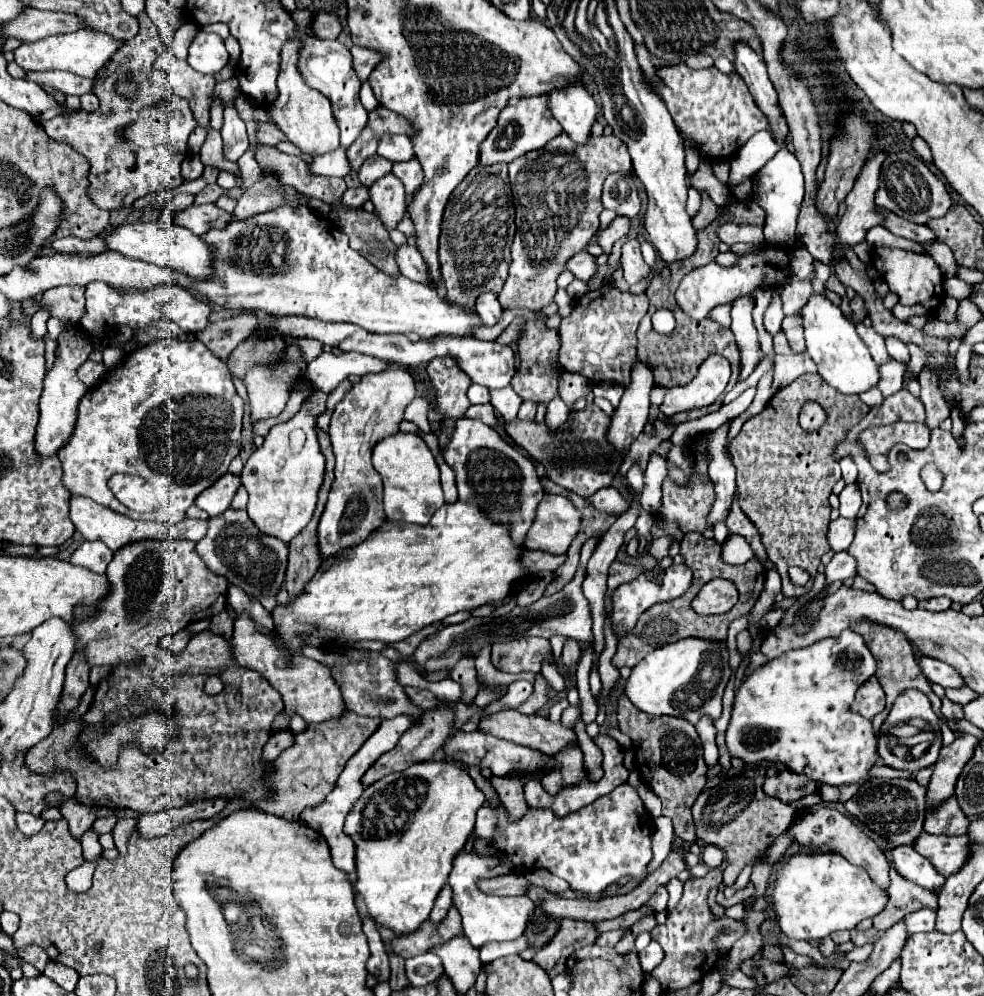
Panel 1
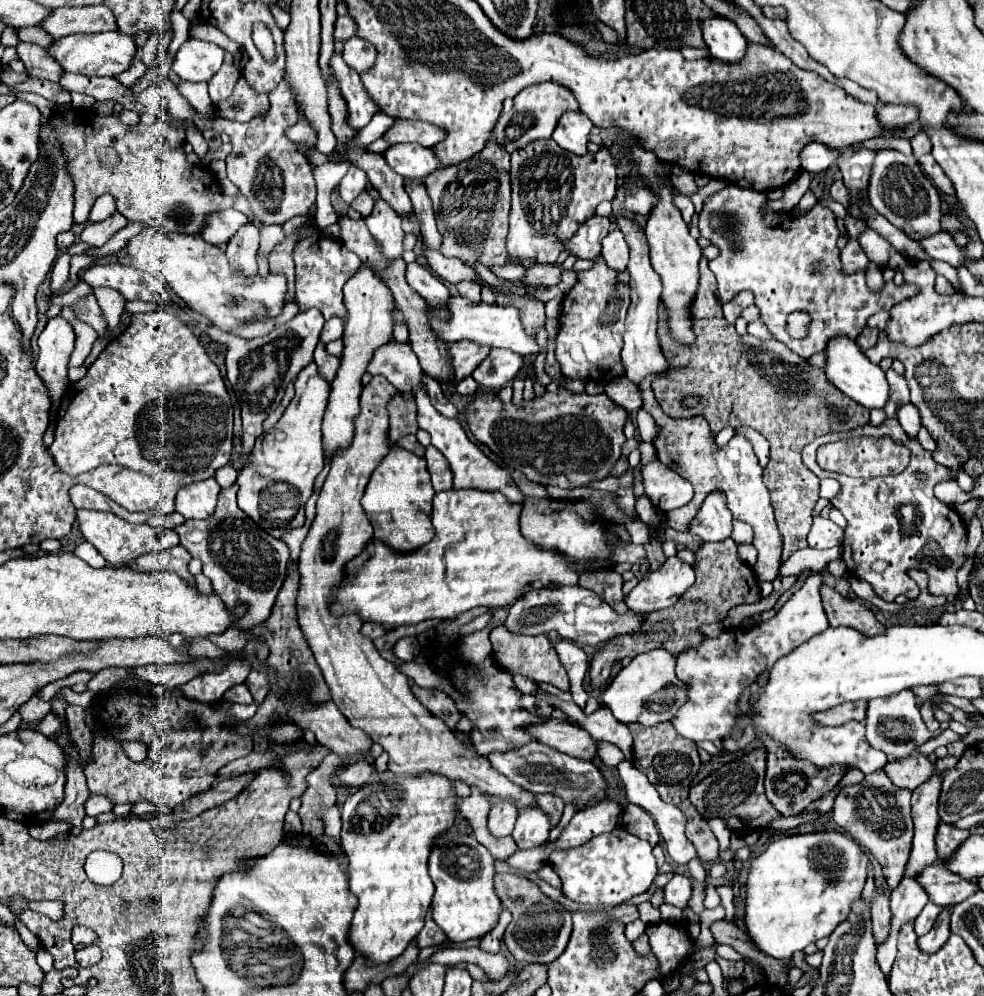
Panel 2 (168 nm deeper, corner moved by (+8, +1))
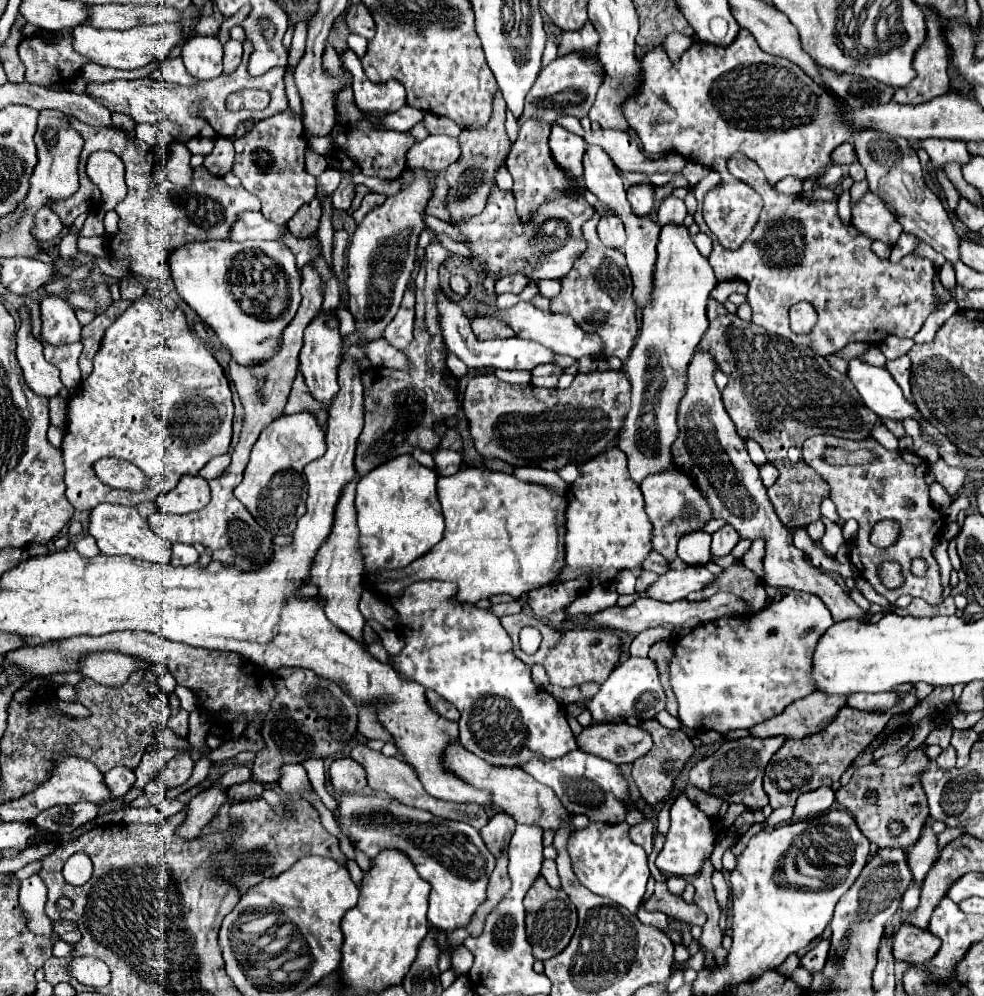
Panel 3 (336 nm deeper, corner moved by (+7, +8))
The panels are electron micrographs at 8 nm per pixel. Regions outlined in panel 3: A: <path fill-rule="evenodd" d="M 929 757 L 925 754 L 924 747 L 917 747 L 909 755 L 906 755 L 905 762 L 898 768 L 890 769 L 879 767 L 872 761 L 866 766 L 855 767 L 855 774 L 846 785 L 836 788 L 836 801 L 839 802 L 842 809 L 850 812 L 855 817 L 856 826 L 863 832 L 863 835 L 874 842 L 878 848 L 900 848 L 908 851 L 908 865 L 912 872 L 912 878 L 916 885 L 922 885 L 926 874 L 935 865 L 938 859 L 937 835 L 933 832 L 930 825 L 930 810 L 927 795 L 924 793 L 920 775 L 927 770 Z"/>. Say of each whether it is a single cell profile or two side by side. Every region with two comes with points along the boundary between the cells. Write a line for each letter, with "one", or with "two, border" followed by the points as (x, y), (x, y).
A: two, border (929, 822), (922, 828), (915, 843), (907, 850)

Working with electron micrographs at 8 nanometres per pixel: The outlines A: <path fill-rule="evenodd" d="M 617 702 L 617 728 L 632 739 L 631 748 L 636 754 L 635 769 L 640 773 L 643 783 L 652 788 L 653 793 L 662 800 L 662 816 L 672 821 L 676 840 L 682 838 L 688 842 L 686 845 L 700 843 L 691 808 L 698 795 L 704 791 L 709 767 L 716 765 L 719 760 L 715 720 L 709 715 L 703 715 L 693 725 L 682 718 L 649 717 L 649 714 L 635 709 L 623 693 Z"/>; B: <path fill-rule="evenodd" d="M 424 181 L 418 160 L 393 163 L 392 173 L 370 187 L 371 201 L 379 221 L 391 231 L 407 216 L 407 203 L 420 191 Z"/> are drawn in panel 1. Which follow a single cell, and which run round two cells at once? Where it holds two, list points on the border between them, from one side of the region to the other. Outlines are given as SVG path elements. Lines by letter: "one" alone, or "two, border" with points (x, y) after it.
A: two, border (695, 725), (694, 729), (701, 744), (702, 755), (705, 763), (709, 766)
B: two, border (392, 173), (401, 182), (407, 202)

